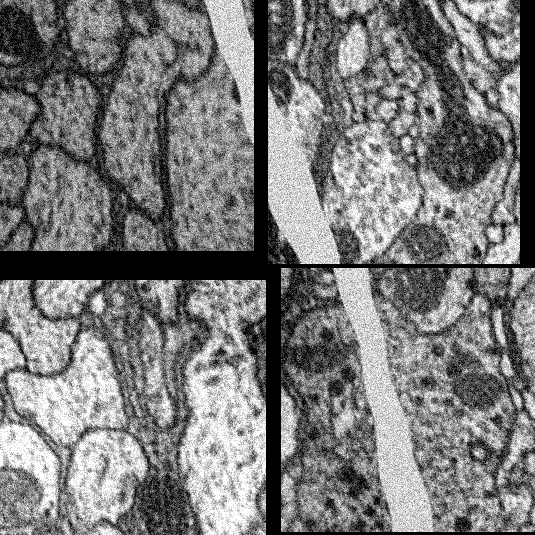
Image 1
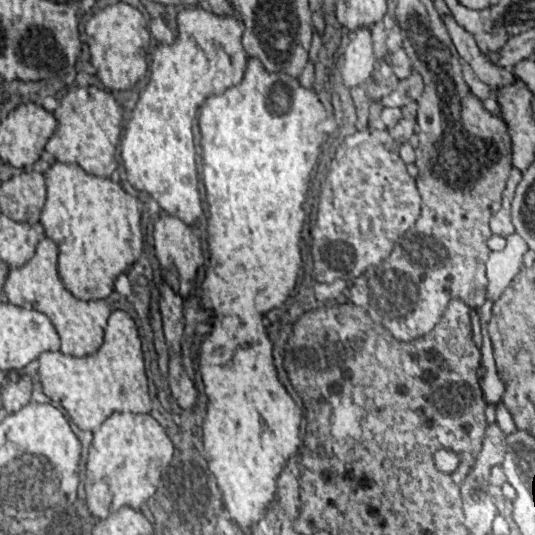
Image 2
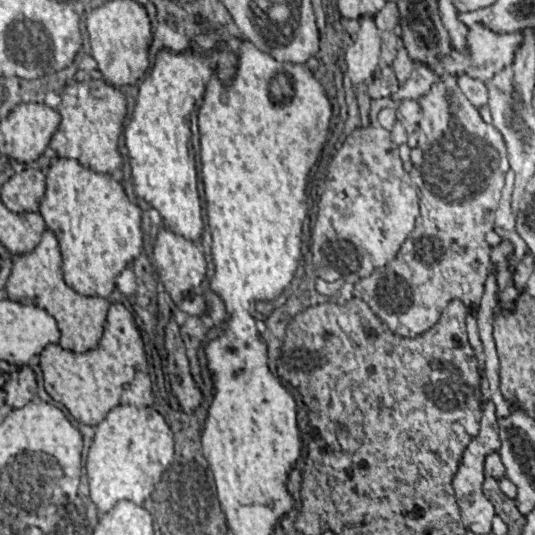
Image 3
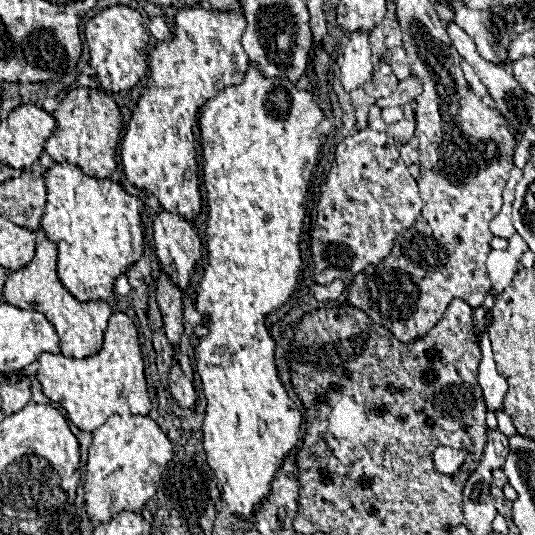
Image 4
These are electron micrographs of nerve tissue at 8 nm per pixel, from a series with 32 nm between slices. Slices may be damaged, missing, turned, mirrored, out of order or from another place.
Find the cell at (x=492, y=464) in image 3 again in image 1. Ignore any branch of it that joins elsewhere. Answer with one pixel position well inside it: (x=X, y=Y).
(x=533, y=463)

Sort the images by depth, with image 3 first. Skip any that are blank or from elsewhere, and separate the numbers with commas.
3, 1, 2, 4

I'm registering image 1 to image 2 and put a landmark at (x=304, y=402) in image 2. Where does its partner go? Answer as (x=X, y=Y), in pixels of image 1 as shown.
(x=304, y=403)

